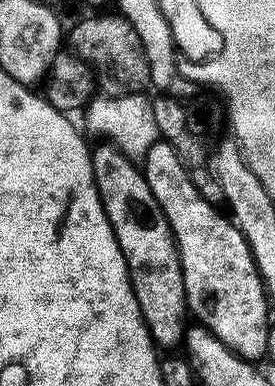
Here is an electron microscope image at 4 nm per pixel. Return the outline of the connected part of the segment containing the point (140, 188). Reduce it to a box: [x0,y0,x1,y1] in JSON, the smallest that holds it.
[91,142,190,349]

